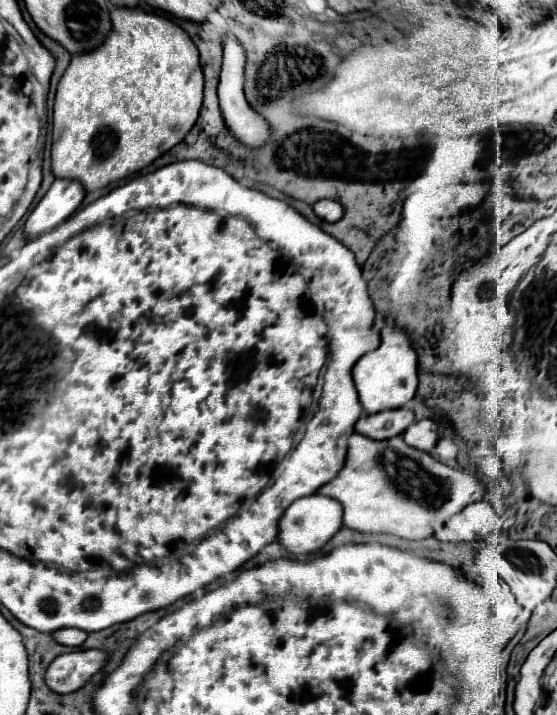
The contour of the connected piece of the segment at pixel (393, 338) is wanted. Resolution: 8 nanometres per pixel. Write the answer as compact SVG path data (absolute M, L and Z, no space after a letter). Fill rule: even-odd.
M377 316L375 326L379 332L379 346L367 354L363 354L357 360L357 366L353 368L353 380L355 388L359 392L359 400L367 414L401 408L405 406L417 390L419 384L419 368L417 368L417 352L411 346L411 338L403 328L397 328L391 318Z

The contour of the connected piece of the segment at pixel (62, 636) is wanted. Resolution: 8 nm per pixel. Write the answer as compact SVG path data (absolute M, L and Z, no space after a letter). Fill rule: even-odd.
M61 628L61 630L53 632L53 638L63 646L81 646L85 642L85 630Z

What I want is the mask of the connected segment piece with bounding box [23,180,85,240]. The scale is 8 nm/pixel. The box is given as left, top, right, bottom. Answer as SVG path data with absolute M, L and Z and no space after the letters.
M55 180L49 192L41 198L41 202L29 214L23 226L23 238L33 240L61 222L65 222L81 204L85 192L83 186L75 180Z

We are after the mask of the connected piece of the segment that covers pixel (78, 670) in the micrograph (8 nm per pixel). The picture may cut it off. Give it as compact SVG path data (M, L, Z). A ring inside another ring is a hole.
M75 650L63 654L55 658L47 668L45 682L57 694L75 692L107 664L107 658L109 656L103 650Z

